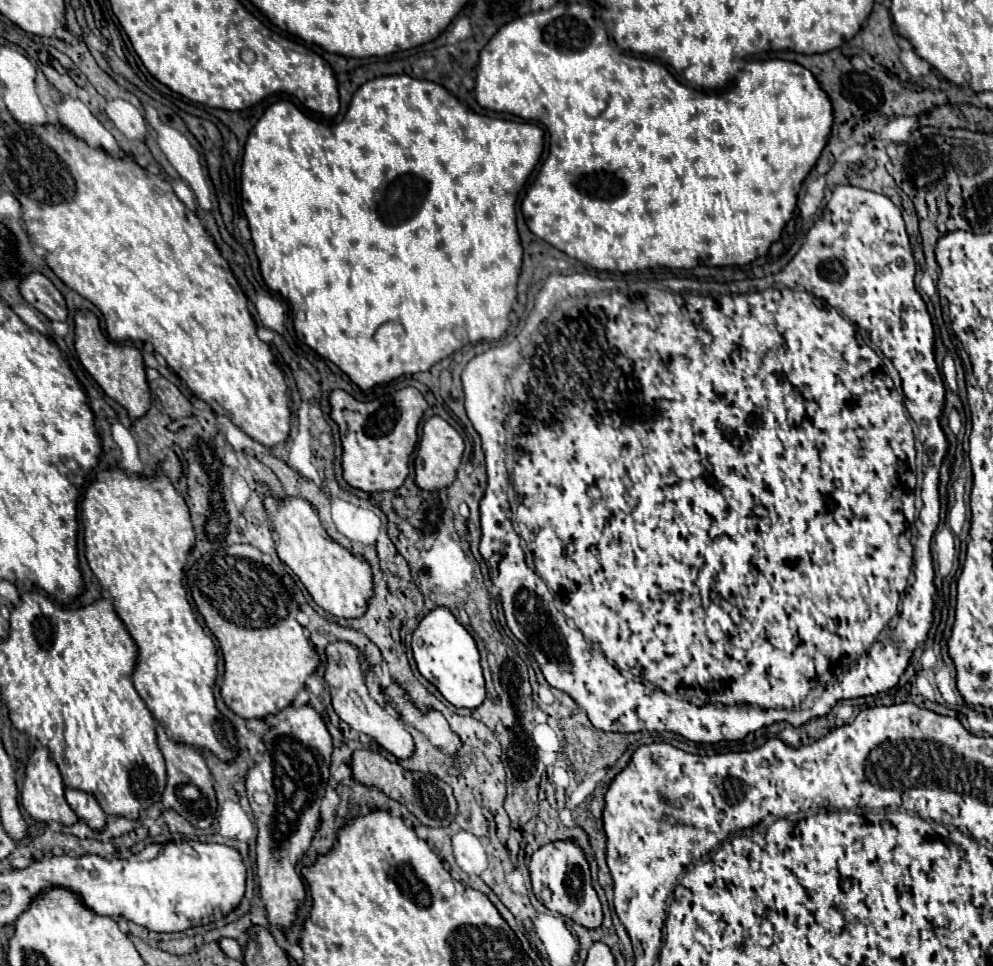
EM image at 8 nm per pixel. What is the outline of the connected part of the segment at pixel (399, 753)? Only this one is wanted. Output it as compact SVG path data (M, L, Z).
M334 642L334 644L330 644L326 648L326 656L328 656L328 666L326 666L324 678L326 678L328 686L330 686L332 704L334 704L336 714L340 716L340 720L350 724L354 730L364 732L366 736L374 738L384 750L388 750L396 758L410 758L414 754L414 740L412 740L410 732L404 728L404 724L396 716L388 714L382 706L378 706L370 698L368 688L364 684L364 672L360 668L358 648L348 644L348 642Z

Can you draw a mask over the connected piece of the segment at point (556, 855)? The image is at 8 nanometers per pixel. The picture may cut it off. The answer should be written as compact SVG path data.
M562 840L540 846L532 854L528 868L532 876L532 890L548 910L556 910L586 928L598 928L602 924L602 906L592 886L590 864L586 862L584 850L576 840Z

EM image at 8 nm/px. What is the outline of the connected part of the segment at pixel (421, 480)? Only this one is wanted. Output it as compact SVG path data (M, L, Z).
M430 416L424 422L422 440L420 440L418 456L416 456L416 462L414 462L418 488L434 492L434 490L440 490L440 488L450 486L454 482L454 478L456 478L456 470L460 466L462 452L464 452L464 440L462 440L462 436L444 418Z

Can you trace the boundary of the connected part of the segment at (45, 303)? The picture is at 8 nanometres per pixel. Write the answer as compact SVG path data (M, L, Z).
M30 274L22 280L20 292L24 300L40 310L44 316L52 320L62 320L66 322L68 318L68 308L64 296L58 292L58 288L42 274Z

